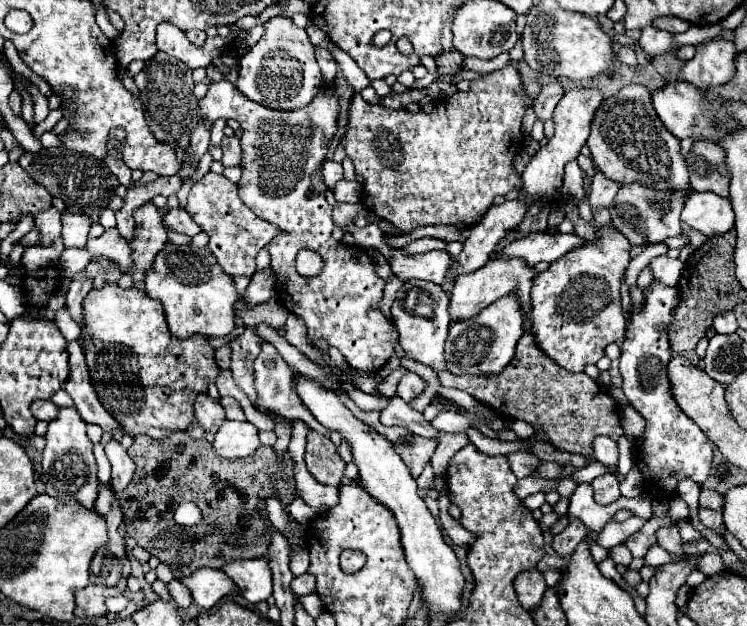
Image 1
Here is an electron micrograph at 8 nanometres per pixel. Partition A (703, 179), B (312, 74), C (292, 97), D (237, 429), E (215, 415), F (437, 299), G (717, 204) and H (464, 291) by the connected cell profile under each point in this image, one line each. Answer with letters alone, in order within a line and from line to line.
A
B C
D
E
F
G
H

